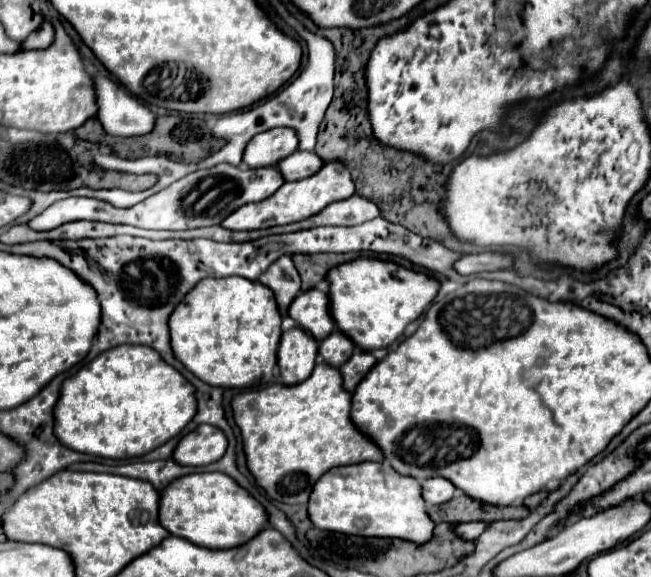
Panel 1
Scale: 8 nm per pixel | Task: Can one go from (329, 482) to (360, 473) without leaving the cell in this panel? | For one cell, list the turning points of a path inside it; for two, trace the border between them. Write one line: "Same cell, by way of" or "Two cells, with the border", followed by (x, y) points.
Same cell, by way of (332, 474)

